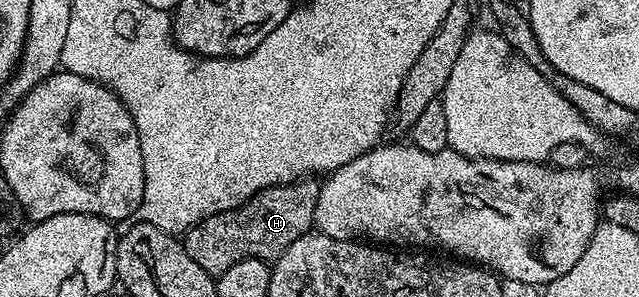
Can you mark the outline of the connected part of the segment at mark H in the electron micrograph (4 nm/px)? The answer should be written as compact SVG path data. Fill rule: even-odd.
M314 179L288 181L270 185L243 205L235 209L220 211L208 219L193 225L184 234L184 244L188 255L209 277L217 278L240 263L240 259L260 259L267 263L278 260L300 235L314 229L314 212L318 198L319 182Z

